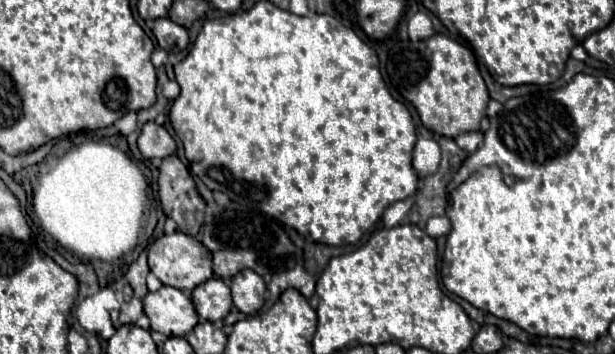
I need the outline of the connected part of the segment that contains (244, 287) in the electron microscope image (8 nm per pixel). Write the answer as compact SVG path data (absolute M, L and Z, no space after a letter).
M252 270L238 272L232 278L230 290L232 290L234 306L240 312L244 312L244 314L256 314L262 308L266 284L262 288L262 278L256 272L252 272Z

